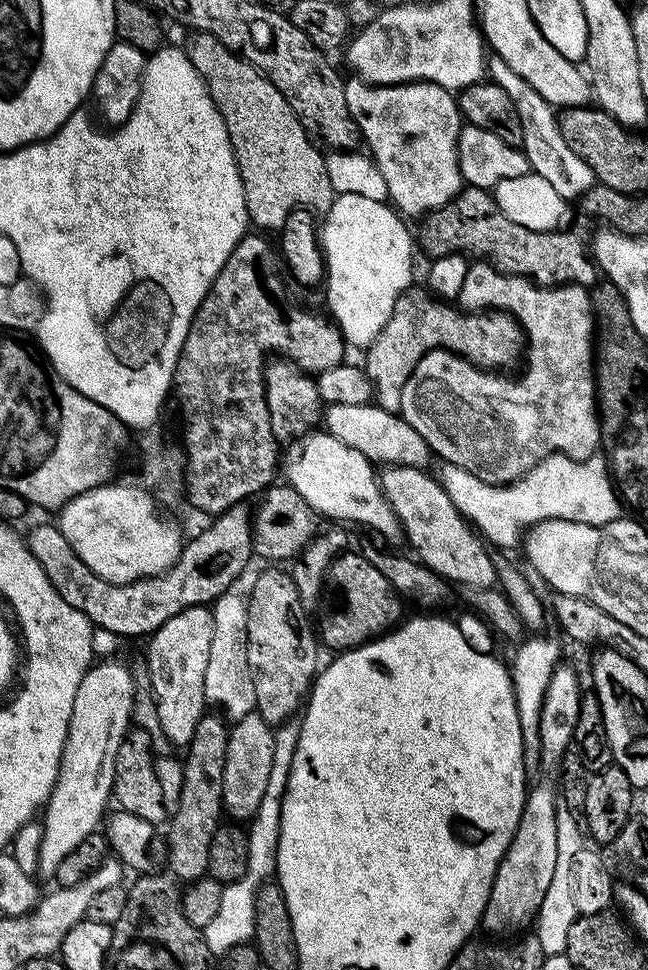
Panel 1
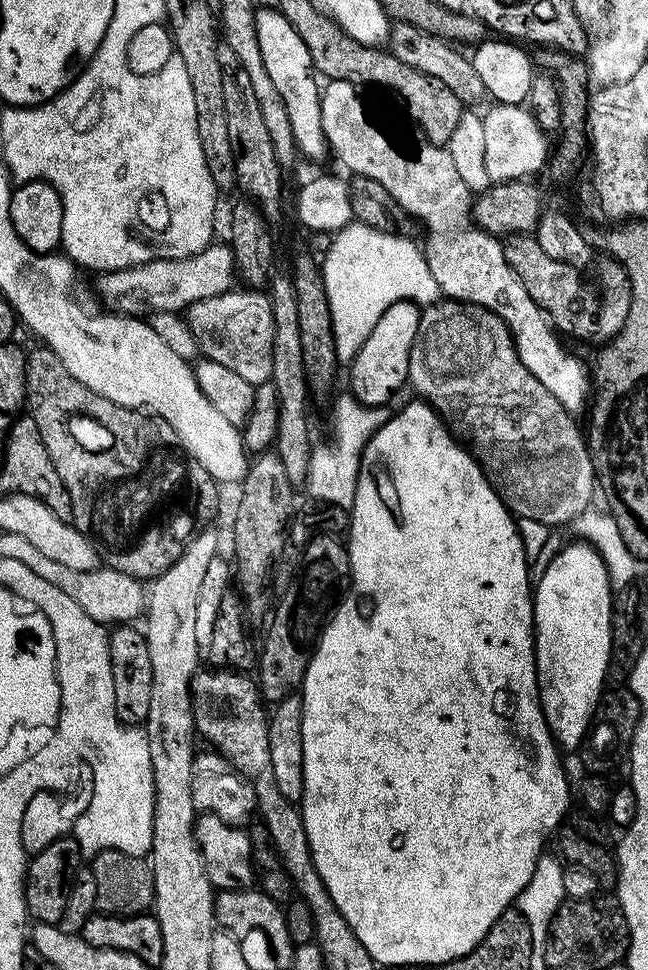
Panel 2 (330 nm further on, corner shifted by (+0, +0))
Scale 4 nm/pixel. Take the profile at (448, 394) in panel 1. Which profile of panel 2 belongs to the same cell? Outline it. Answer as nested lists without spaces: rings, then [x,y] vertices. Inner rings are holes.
[[[441,299],[435,304],[429,304],[420,313],[418,322],[418,334],[414,334],[414,346],[410,346],[410,366],[408,367],[408,384],[416,391],[415,395],[432,409],[440,413],[441,417],[453,429],[462,431],[468,435],[466,439],[467,447],[470,449],[480,467],[484,469],[486,478],[491,482],[492,488],[498,494],[498,498],[508,507],[508,511],[516,518],[532,518],[537,522],[542,522],[549,526],[571,525],[577,517],[589,511],[592,500],[592,491],[595,493],[598,488],[598,468],[592,465],[592,456],[588,453],[588,444],[584,441],[584,436],[580,433],[580,428],[575,424],[573,413],[567,410],[522,366],[522,362],[516,353],[516,346],[512,342],[512,334],[509,332],[503,320],[495,316],[490,310],[479,308],[477,304],[463,304],[461,300]]]

